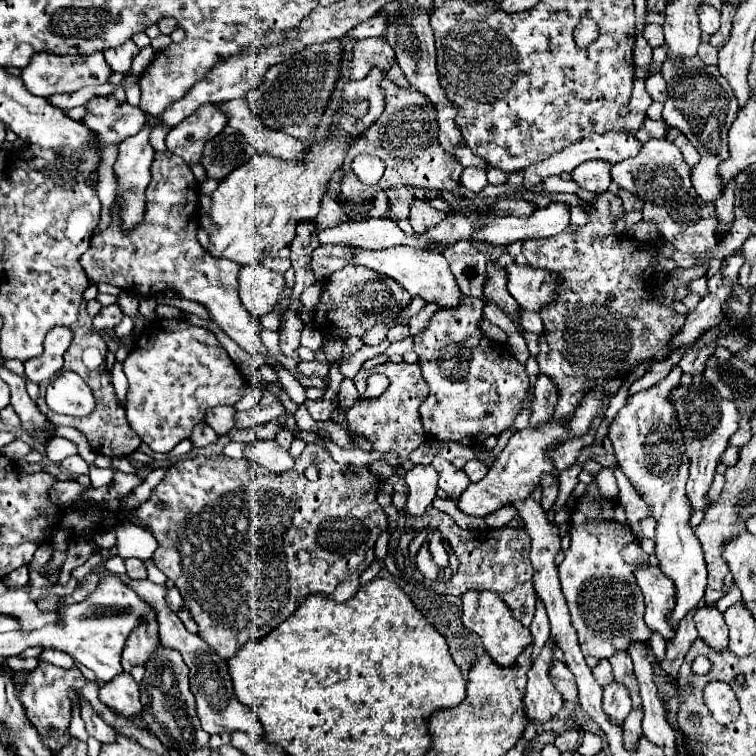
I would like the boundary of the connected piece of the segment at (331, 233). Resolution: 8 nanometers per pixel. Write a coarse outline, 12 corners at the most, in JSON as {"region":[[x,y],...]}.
{"region":[[392,219],[346,221],[318,229],[318,241],[348,247],[426,247]]}

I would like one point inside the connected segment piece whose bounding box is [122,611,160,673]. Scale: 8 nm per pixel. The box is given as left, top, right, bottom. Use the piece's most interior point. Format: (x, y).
(144, 640)

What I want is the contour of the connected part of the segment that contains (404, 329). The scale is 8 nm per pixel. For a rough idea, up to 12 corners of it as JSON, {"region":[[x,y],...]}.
{"region":[[396,325],[388,331],[389,342],[402,341],[410,334],[409,325]]}

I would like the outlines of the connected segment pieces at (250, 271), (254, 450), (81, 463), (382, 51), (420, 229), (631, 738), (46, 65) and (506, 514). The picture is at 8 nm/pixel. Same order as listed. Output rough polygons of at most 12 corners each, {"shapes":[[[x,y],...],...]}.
{"shapes":[[[244,265],[240,301],[256,317],[270,313],[286,287],[280,273]],[[252,441],[246,457],[268,471],[290,471],[294,459],[276,441]],[[76,453],[62,461],[70,473],[88,473],[88,463]],[[386,39],[356,41],[348,79],[364,79],[378,65],[394,61]],[[414,199],[410,223],[416,233],[446,217],[426,199]],[[642,707],[624,721],[624,747],[634,749],[642,735]],[[38,53],[22,69],[34,95],[72,93],[110,77],[104,55]],[[502,507],[484,521],[488,527],[500,529],[518,517],[514,507]]]}

